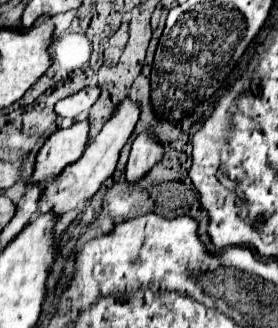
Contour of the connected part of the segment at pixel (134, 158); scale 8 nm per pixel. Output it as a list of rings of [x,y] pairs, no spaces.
[[[141,132],[135,138],[129,154],[129,162],[125,170],[127,182],[141,180],[141,176],[145,176],[145,172],[161,160],[161,156],[163,156],[163,144],[157,138],[153,138],[149,132]]]

